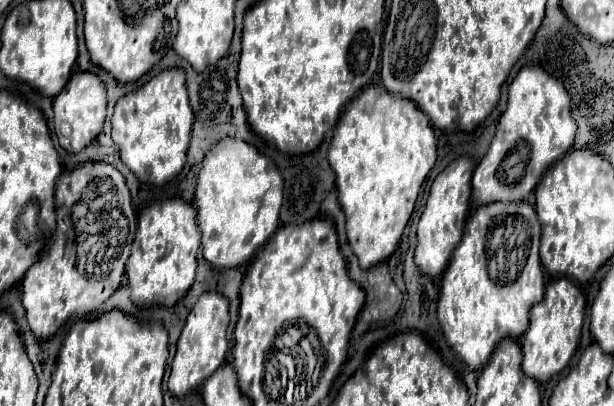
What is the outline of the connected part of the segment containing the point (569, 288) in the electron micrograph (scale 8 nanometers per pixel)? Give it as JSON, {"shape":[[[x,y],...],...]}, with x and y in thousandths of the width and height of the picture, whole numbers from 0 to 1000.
{"shape":[[[906,685],[889,704],[886,739],[866,759],[866,793],[853,823],[853,887],[850,911],[870,936],[896,936],[912,921],[941,857],[945,813],[951,798],[954,734],[928,685]]]}

